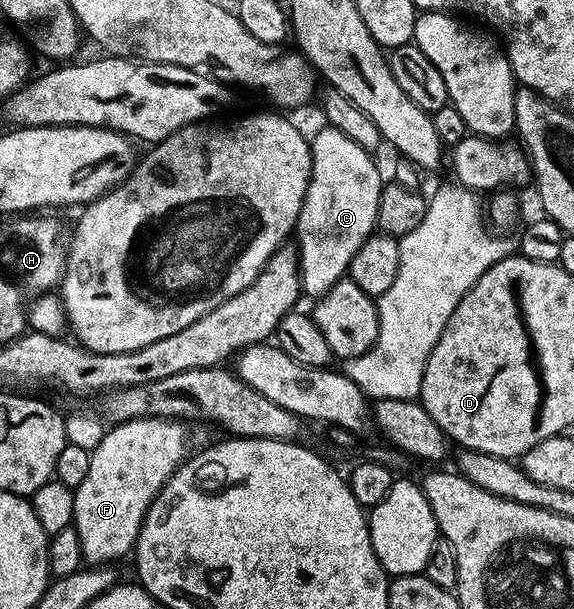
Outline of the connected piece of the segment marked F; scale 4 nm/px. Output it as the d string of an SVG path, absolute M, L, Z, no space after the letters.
M140 417L132 421L113 424L105 432L96 449L90 453L90 471L86 471L86 479L74 490L74 515L72 525L78 539L82 543L84 561L92 567L104 567L116 563L119 557L124 557L136 548L136 540L144 517L148 514L153 499L160 494L160 489L172 477L173 471L184 464L189 456L188 433L179 420L163 417Z

